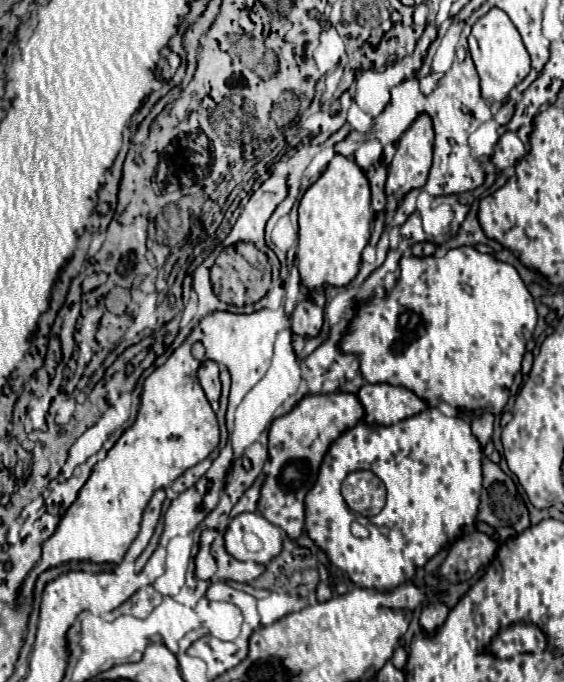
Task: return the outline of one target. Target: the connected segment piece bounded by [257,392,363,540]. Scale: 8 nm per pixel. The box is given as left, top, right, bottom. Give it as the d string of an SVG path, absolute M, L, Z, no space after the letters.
M331 392L331 394L317 394L317 396L305 396L289 414L279 416L273 420L269 430L269 464L265 482L261 486L261 498L257 502L257 510L275 526L283 528L291 540L297 540L305 526L305 496L317 482L317 472L323 462L325 452L341 436L341 432L353 428L363 418L363 406L357 400L355 394L345 392Z

